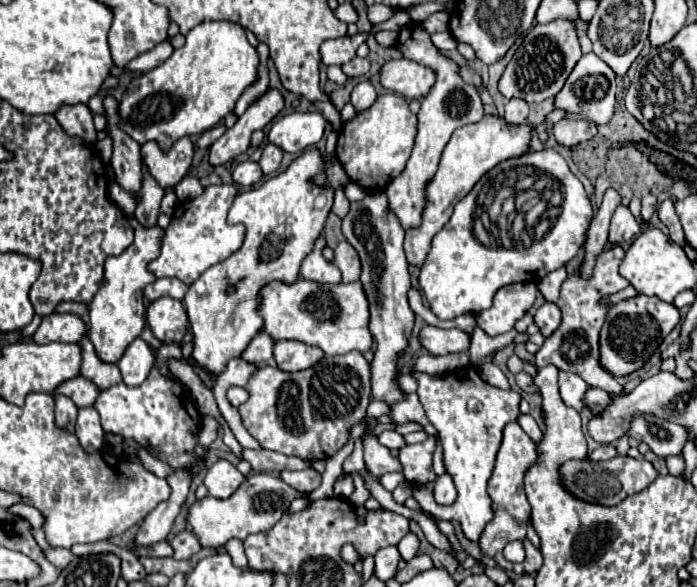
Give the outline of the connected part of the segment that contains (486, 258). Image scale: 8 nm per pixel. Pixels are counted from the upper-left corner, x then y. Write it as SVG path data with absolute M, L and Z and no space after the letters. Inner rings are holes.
M549 148L541 152L531 150L521 158L505 160L487 172L473 190L455 204L451 220L433 238L427 260L421 266L419 290L429 302L431 312L441 320L451 320L463 314L479 314L481 310L491 306L493 296L501 286L513 282L537 282L545 274L567 264L583 246L591 218L593 210L583 184L573 176L567 162L557 152ZM519 166L535 166L543 174L551 174L551 178L559 178L559 182L563 182L563 210L559 212L559 218L555 218L555 226L547 230L547 238L543 238L543 242L533 242L531 246L527 246L527 250L487 250L487 246L479 246L479 242L475 242L475 234L471 234L471 214L475 210L475 198L488 179L495 180L502 170L509 171Z

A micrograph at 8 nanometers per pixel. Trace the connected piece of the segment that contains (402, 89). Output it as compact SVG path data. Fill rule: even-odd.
M407 58L391 60L381 68L381 84L407 100L417 100L429 94L435 84L435 72Z

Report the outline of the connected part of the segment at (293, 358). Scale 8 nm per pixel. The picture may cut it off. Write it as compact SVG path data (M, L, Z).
M295 340L275 342L277 366L285 372L307 370L313 364L317 364L323 356L325 356L323 350L319 350L317 346L307 346L303 342L295 342Z

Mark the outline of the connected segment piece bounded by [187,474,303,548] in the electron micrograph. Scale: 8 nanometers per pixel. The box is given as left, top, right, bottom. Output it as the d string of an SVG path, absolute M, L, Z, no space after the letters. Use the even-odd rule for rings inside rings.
M249 474L239 490L227 500L217 500L213 496L195 500L195 504L187 512L187 524L191 526L191 532L199 538L199 544L203 548L219 548L225 546L225 542L231 538L245 540L249 534L271 530L279 522L291 500L297 496L303 494L285 484L281 478L275 478L273 474Z

